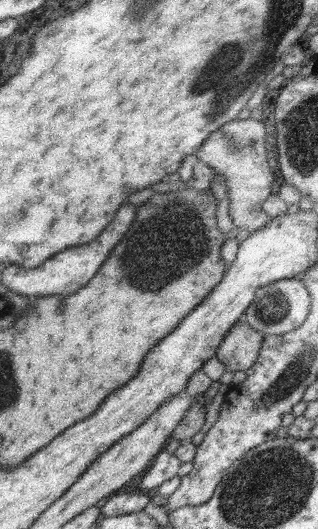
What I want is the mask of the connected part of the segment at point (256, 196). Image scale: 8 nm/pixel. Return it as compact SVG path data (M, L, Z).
M235 118L213 131L194 152L198 160L212 169L211 174L220 175L226 187L228 199L228 215L233 227L256 232L259 227L269 222L260 209L261 203L275 192L274 175L268 166L266 149L264 148L264 124L252 118Z

